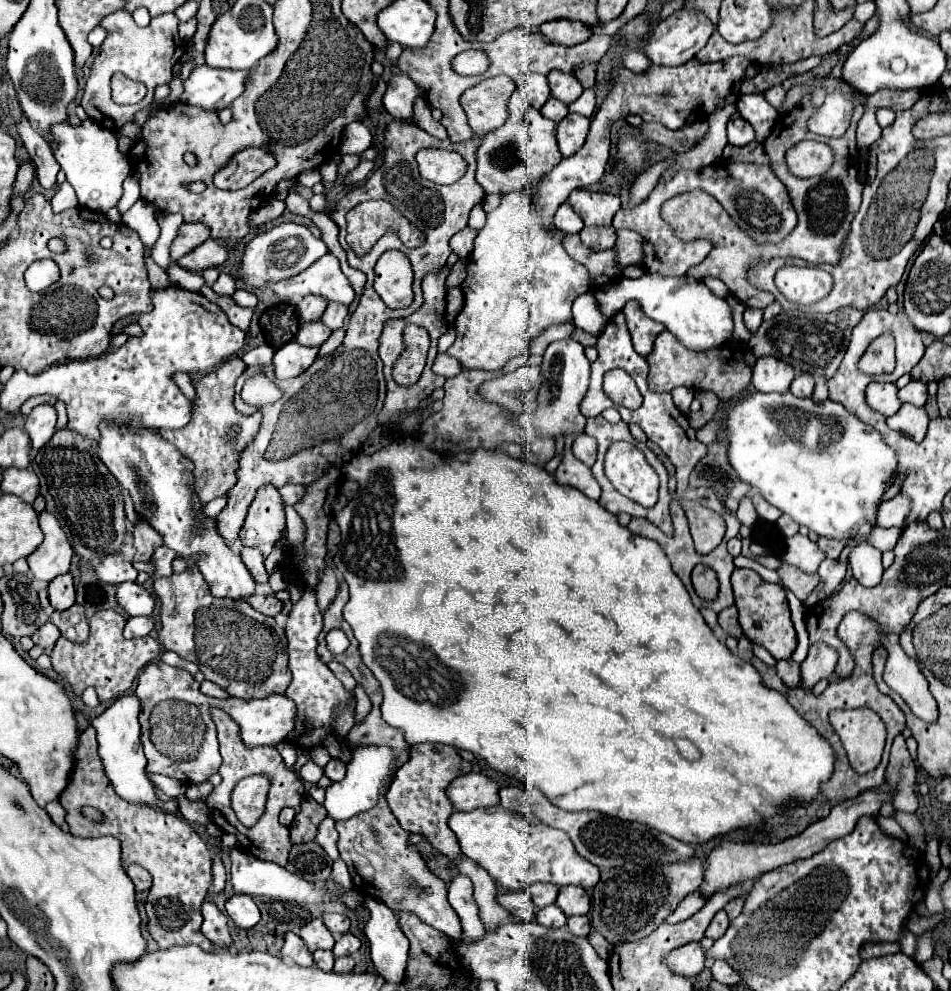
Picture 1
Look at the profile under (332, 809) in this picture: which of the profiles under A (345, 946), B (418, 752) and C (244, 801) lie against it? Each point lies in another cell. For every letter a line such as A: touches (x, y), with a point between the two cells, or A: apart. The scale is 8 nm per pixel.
A: apart
B: touches (391, 777)
C: apart

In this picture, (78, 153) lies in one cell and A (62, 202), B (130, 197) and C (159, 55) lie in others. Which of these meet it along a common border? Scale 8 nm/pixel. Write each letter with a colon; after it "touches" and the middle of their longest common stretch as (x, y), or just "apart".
A: touches (74, 191)
B: touches (122, 187)
C: touches (99, 125)

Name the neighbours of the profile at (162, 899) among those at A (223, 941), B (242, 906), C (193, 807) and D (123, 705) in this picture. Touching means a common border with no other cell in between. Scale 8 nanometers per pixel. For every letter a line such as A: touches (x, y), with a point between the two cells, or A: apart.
A: touches (200, 926)
B: apart
C: touches (183, 818)
D: touches (110, 779)

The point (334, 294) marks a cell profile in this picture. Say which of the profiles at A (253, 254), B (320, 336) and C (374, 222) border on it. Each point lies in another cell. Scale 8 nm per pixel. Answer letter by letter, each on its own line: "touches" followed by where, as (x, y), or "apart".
A: touches (300, 272)
B: apart
C: apart

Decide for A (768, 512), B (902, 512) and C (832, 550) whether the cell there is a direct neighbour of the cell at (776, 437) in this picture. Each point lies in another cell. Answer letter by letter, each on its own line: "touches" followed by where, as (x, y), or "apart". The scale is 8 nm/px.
A: touches (768, 501)
B: touches (877, 513)
C: touches (834, 539)

